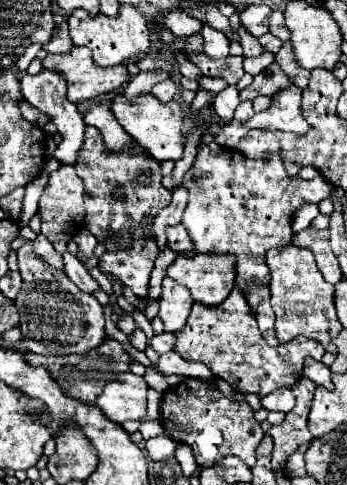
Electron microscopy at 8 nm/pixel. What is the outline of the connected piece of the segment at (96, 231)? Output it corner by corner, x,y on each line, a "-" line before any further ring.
89,125
75,169
85,183
85,227
99,241
107,243
107,251
99,259
101,269
117,275
137,297
149,297
149,277
159,249
155,239
143,233
141,219
149,213
157,215
171,201
171,191
161,185
159,163
145,157
143,151
133,149
107,155
101,133

